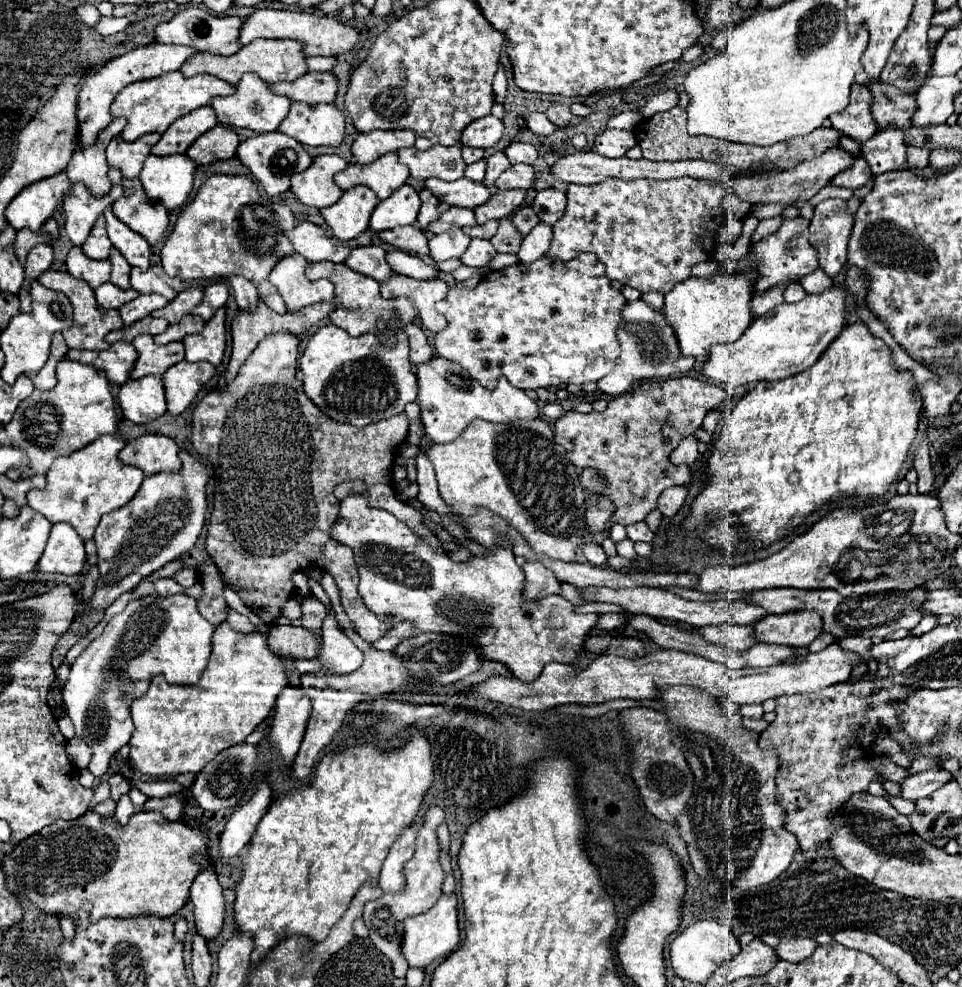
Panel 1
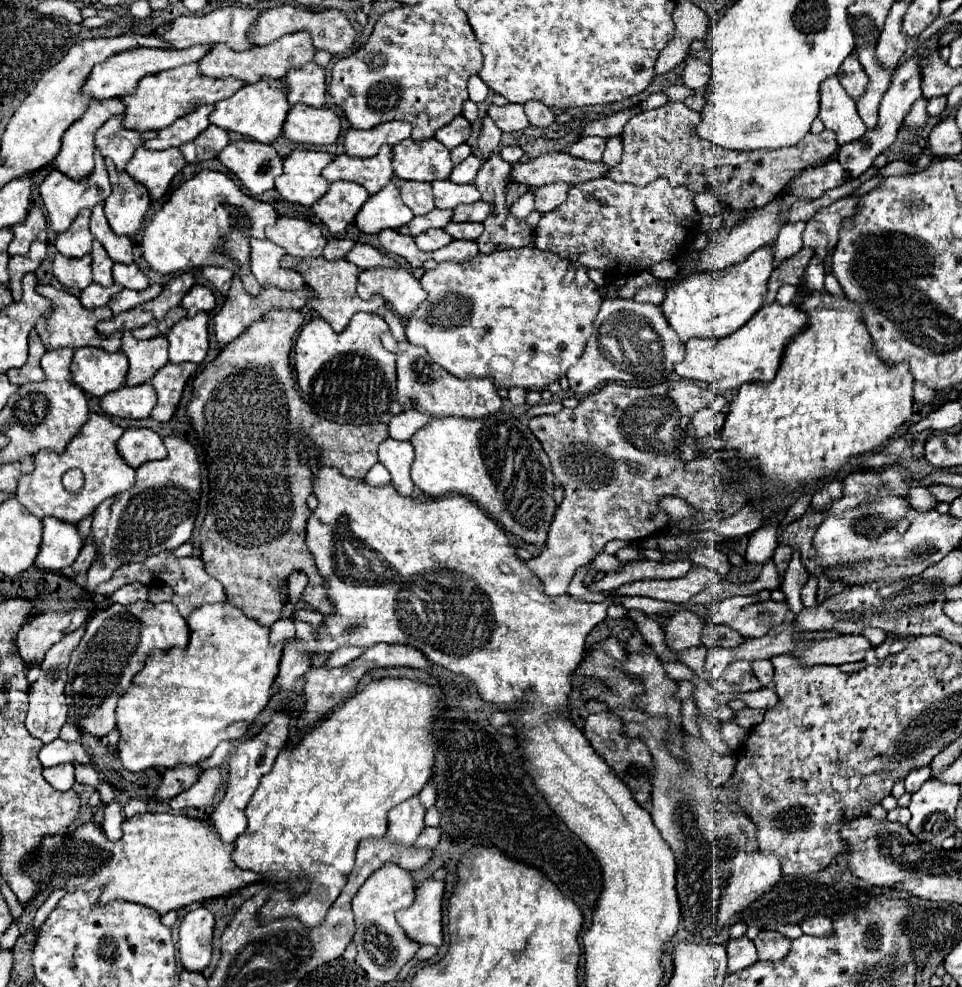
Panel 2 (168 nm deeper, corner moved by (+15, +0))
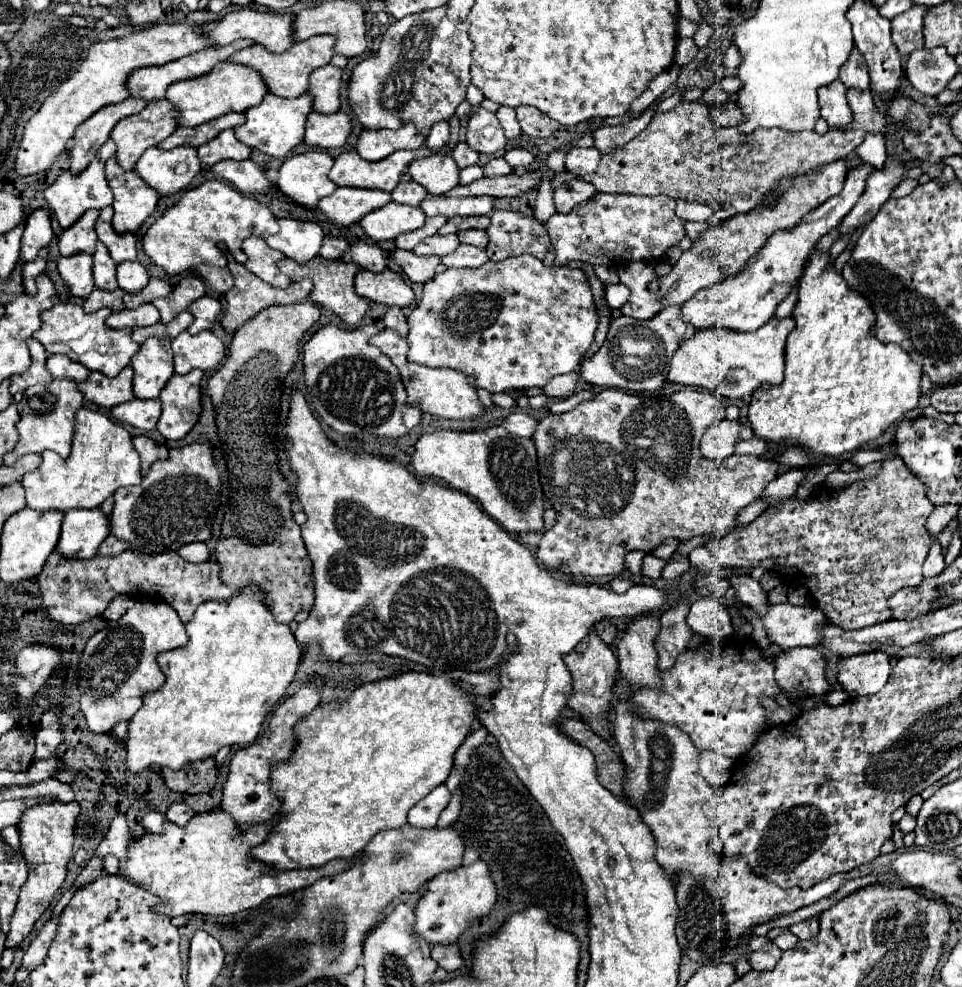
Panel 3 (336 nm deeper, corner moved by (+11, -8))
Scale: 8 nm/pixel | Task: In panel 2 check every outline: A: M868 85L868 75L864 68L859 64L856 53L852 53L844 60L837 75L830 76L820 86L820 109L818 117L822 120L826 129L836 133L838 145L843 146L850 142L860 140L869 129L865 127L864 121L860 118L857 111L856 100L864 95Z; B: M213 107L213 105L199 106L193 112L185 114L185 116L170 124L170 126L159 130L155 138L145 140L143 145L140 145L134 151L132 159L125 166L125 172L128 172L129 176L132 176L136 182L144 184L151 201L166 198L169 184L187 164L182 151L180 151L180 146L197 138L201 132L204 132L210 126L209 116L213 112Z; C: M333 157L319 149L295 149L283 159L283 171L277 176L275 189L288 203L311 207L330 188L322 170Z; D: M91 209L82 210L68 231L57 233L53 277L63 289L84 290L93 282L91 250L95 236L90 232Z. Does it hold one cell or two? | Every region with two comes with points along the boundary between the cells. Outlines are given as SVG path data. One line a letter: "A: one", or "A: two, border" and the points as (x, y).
A: two, border (837, 75), (837, 79), (843, 89), (855, 100)
B: two, border (142, 146), (151, 149), (164, 149), (171, 146), (179, 147)
C: one
D: two, border (57, 253), (69, 257), (89, 255)

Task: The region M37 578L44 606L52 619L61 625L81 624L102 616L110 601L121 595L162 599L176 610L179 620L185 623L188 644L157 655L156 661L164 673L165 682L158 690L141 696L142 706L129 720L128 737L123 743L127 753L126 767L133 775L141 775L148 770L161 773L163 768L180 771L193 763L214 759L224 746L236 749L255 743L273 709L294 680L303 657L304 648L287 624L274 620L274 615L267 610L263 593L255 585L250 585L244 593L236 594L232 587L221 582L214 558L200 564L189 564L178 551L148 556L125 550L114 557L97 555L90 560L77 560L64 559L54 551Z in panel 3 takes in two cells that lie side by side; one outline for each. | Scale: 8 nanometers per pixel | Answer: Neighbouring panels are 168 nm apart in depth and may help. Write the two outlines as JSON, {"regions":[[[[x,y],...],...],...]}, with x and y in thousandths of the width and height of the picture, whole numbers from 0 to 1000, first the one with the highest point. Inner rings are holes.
{"regions":[[[[130,557],[123,563],[101,562],[94,567],[67,566],[56,558],[38,586],[46,614],[54,627],[63,633],[84,632],[106,624],[114,609],[126,603],[168,607],[183,618],[189,631],[195,631],[207,612],[235,609],[245,602],[241,595],[230,590],[222,565],[208,571],[196,571],[185,558],[154,563]]],[[[260,593],[258,597],[254,598],[254,601],[246,601],[235,609],[217,609],[207,612],[200,624],[200,628],[192,631],[192,637],[196,645],[193,655],[167,661],[162,666],[166,680],[170,682],[172,686],[169,695],[164,697],[164,699],[151,701],[147,705],[148,715],[139,723],[139,726],[134,729],[133,747],[131,747],[128,753],[132,763],[130,770],[131,777],[138,785],[147,785],[148,782],[154,780],[167,783],[169,778],[187,781],[188,778],[196,777],[201,773],[222,769],[222,766],[228,762],[227,760],[233,756],[240,756],[242,759],[245,759],[265,753],[267,747],[274,741],[277,732],[279,732],[284,718],[290,713],[292,707],[297,703],[300,693],[306,689],[306,684],[310,680],[313,666],[315,666],[316,657],[308,649],[305,640],[301,638],[302,636],[298,632],[292,632],[285,628],[285,623],[278,618],[273,601],[265,593]]]]}

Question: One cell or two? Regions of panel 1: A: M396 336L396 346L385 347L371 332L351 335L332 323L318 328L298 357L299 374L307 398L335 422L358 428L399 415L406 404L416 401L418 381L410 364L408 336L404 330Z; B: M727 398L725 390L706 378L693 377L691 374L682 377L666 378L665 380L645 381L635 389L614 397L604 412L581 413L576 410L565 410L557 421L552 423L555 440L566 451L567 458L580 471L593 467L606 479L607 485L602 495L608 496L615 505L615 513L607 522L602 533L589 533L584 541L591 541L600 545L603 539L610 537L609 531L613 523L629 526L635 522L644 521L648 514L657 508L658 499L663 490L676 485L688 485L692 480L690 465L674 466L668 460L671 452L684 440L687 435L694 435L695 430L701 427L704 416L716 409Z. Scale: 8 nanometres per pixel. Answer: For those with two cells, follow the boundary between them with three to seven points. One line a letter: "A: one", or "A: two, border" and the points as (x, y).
A: one
B: one

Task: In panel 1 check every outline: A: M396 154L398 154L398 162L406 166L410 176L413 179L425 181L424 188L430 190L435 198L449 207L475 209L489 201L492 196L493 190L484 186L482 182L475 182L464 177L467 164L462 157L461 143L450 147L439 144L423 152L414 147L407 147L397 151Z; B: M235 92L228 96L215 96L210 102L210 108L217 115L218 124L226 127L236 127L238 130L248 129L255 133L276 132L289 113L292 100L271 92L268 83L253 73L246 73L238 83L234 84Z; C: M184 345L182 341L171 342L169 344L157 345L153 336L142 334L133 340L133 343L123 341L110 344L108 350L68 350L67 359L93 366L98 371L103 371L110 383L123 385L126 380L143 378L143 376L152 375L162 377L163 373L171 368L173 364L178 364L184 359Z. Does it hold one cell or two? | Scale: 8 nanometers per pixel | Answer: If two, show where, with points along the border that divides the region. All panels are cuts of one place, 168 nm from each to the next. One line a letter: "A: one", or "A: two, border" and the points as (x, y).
A: two, border (464, 177), (453, 180), (427, 177), (425, 180)
B: one
C: two, border (132, 343), (137, 356), (130, 369), (130, 378)

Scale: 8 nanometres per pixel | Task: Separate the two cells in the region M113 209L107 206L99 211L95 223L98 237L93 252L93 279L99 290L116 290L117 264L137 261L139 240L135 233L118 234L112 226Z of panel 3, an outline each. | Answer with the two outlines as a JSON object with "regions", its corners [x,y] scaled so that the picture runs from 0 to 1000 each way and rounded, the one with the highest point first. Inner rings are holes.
{"regions":[[[[111,209],[103,214],[99,226],[99,234],[104,245],[113,255],[120,267],[142,264],[144,243],[140,236],[123,237],[116,229],[117,212]]],[[[102,244],[97,255],[97,283],[99,291],[108,295],[121,294],[121,292],[124,292],[121,277],[122,267],[114,260],[108,246]]]]}

